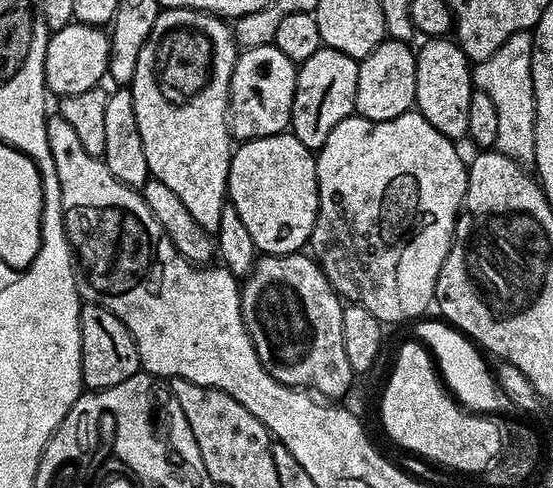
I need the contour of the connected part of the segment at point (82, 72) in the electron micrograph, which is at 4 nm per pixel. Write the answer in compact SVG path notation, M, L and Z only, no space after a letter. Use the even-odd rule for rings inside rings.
M76 22L63 26L58 32L50 35L47 42L47 54L43 62L45 71L45 87L54 97L60 98L71 94L83 94L83 90L98 87L106 79L109 71L109 33L104 27Z

